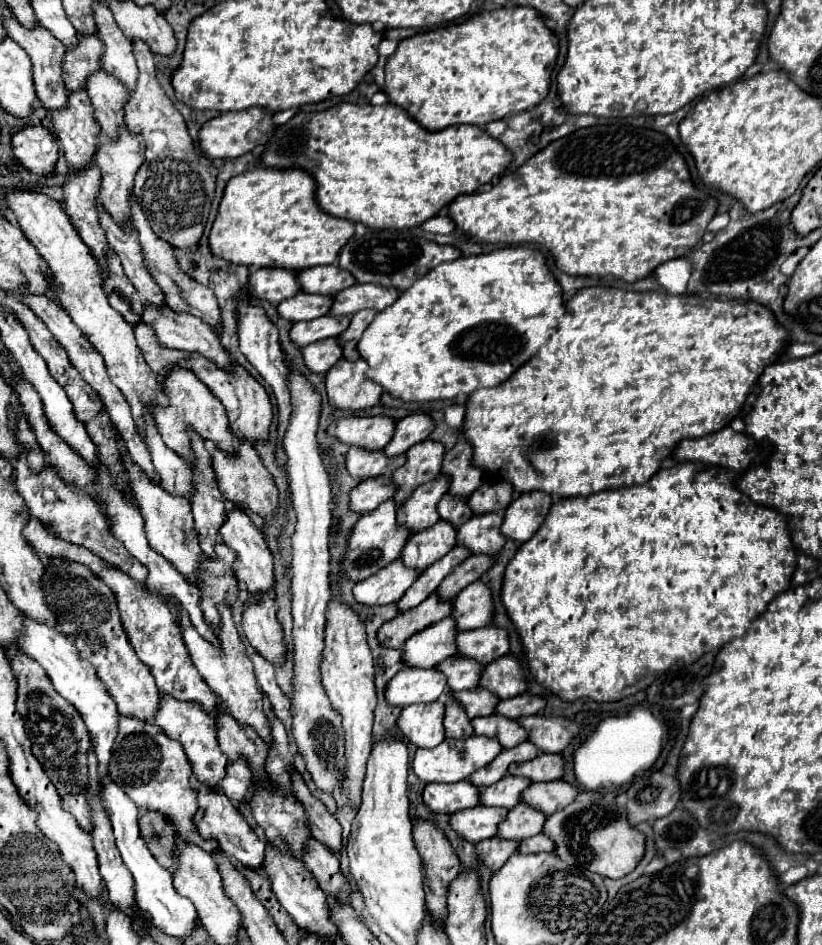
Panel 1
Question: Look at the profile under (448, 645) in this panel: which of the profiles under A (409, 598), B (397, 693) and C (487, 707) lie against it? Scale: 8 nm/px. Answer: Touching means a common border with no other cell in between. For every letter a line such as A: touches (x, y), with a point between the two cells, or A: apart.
A: apart
B: touches (420, 667)
C: apart

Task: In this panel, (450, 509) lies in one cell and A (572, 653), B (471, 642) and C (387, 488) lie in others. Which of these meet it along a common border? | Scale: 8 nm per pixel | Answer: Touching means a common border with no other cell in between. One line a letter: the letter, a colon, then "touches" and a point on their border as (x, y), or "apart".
A: apart
B: apart
C: apart

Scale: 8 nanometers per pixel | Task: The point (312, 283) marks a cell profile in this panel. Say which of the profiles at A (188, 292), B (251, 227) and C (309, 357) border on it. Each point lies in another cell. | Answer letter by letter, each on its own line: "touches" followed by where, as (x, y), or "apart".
A: apart
B: touches (315, 266)
C: apart

